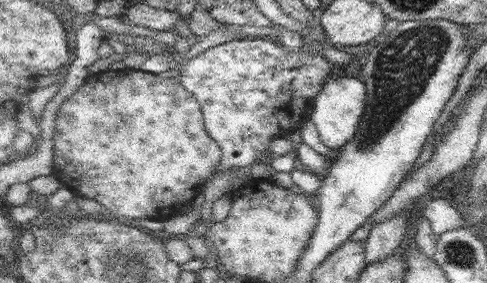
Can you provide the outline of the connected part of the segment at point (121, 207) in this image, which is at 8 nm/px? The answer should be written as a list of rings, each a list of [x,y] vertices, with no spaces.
[[[129,67],[114,71],[108,69],[92,74],[85,86],[61,105],[57,114],[55,144],[57,168],[55,174],[64,183],[64,186],[80,196],[98,201],[102,207],[104,206],[119,220],[148,218],[164,222],[172,216],[181,214],[182,211],[186,210],[186,207],[192,206],[196,197],[203,195],[209,180],[219,170],[224,159],[223,147],[212,138],[207,130],[207,120],[199,98],[192,91],[189,91],[187,86],[184,86],[182,78],[164,78],[161,74],[153,74]]]

